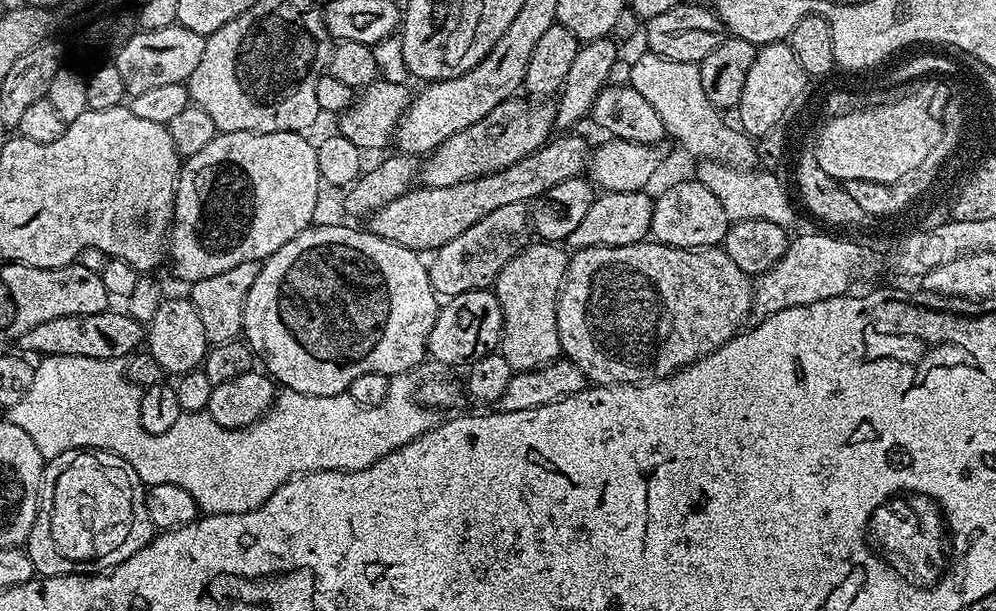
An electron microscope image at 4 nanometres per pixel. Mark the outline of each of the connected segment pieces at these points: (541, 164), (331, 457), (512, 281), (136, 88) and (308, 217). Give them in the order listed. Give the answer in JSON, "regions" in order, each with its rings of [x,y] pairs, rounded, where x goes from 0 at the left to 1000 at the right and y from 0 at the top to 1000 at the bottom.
{"regions":[[[[578,219],[559,221],[539,249],[516,265],[516,272],[508,272],[508,278],[500,278],[491,288],[469,295],[460,304],[415,306],[396,331],[388,331],[388,337],[374,347],[371,376],[380,383],[380,390],[388,390],[423,416],[443,406],[452,396],[452,390],[460,390],[464,376],[472,376],[476,363],[488,357],[492,344],[500,344],[500,337],[537,331],[548,321],[556,304],[583,286],[590,272],[592,241],[584,224],[574,221]]],[[[45,583],[34,601],[34,625],[30,625],[30,638],[22,650],[22,658],[14,658],[14,664],[7,669],[7,692],[19,697],[26,704],[26,712],[33,720],[34,730],[38,730],[38,743],[45,750],[51,750],[63,740],[72,740],[76,733],[98,733],[102,740],[111,740],[124,750],[134,764],[141,786],[153,792],[170,792],[171,795],[183,795],[187,809],[195,815],[198,833],[202,840],[214,845],[215,841],[247,841],[259,828],[266,825],[277,802],[294,779],[303,779],[306,773],[354,773],[355,769],[367,769],[367,763],[376,763],[388,743],[416,723],[424,710],[428,710],[439,692],[439,676],[433,668],[427,666],[418,651],[420,622],[417,614],[405,609],[393,617],[390,624],[390,643],[388,651],[380,664],[363,664],[363,658],[355,658],[348,645],[343,648],[316,648],[315,645],[299,645],[298,642],[282,640],[274,655],[272,668],[265,676],[249,700],[228,700],[219,697],[215,684],[211,684],[208,673],[186,674],[181,679],[179,691],[171,697],[163,710],[151,710],[143,697],[141,689],[141,643],[142,637],[138,628],[132,628],[124,612],[124,596],[118,589],[99,589],[98,586],[74,586],[73,583]]],[[[534,396],[527,403],[519,419],[512,422],[512,429],[508,429],[508,435],[504,435],[500,448],[496,476],[504,501],[506,522],[506,550],[502,556],[500,574],[504,586],[508,586],[508,592],[512,592],[515,610],[531,609],[563,588],[558,502],[562,486],[562,470],[566,465],[566,450],[570,440],[570,422],[571,414],[561,398]]],[[[179,38],[167,43],[167,49],[134,51],[114,87],[114,101],[122,119],[122,134],[127,134],[129,157],[138,157],[143,154],[143,147],[170,134],[187,134],[203,97],[205,69],[206,61],[195,56],[195,49],[187,49]]],[[[223,216],[199,252],[188,257],[177,300],[177,350],[171,381],[171,432],[186,466],[223,448],[243,429],[266,427],[291,390],[314,365],[323,296],[319,285],[317,236],[300,216]]]]}

